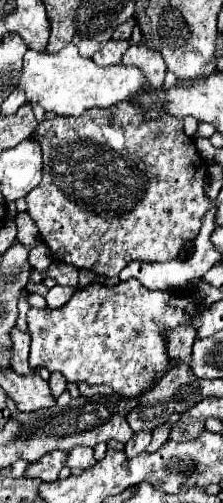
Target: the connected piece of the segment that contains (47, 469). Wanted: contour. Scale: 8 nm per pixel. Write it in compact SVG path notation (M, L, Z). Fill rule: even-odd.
M66 451L46 453L42 459L28 465L24 477L38 477L46 483L52 483L52 481L58 479L58 473L64 465L66 465Z

